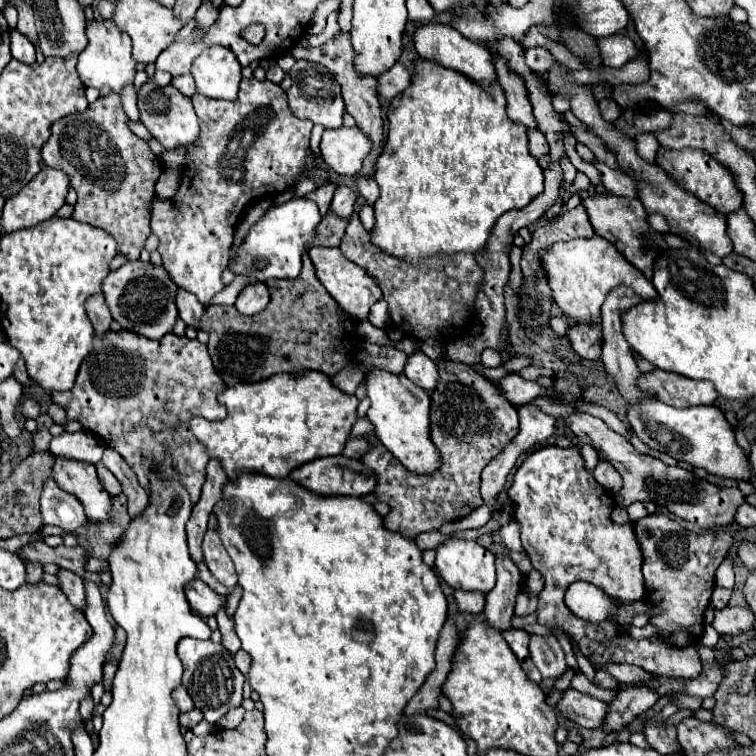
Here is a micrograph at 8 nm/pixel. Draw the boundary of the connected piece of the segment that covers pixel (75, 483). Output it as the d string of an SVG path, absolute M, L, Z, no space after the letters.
M56 457L54 481L84 505L90 523L106 523L112 517L112 497L102 487L92 463Z

